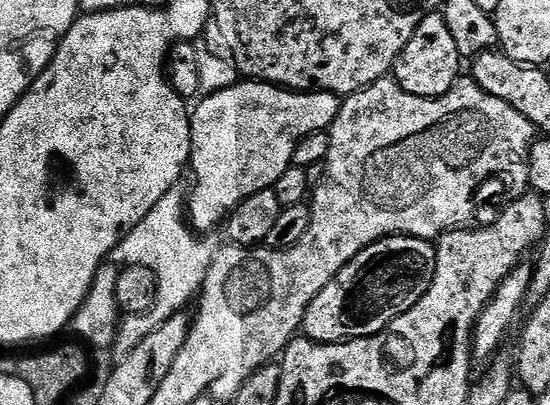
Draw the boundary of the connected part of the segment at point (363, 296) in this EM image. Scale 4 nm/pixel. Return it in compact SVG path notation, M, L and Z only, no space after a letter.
M388 235L385 239L379 239L373 245L369 245L309 305L309 309L303 318L301 328L306 338L312 339L314 343L343 343L346 339L364 339L370 335L381 333L401 313L413 309L421 297L433 285L433 277L437 269L437 257L435 256L435 243L429 239L418 239L412 235Z

